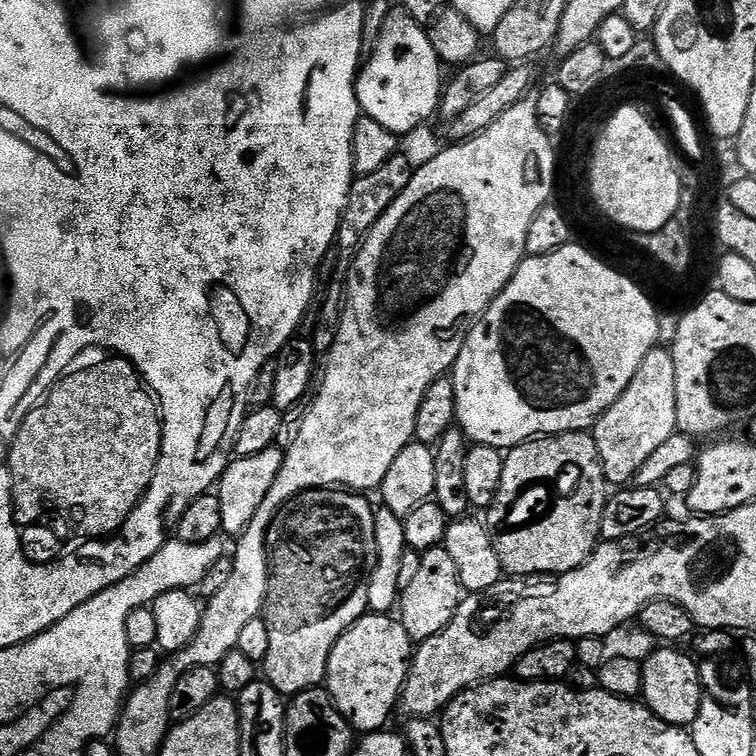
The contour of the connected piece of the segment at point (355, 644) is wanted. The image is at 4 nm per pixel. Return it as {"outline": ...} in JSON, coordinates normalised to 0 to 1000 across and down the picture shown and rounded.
{"outline":[[[483,812],[478,820],[468,823],[455,835],[447,849],[442,849],[442,860],[437,860],[434,872],[431,909],[444,930],[444,937],[472,970],[501,968],[512,959],[508,956],[517,950],[519,940],[525,940],[529,914],[534,911],[546,866],[546,847],[537,839],[528,819],[513,812]]]}

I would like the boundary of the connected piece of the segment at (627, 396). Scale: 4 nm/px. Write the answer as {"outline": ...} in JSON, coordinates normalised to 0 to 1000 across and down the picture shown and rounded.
{"outline":[[[869,458],[849,474],[844,495],[833,500],[833,511],[788,554],[782,567],[791,590],[791,606],[806,642],[825,643],[840,636],[854,606],[897,570],[894,563],[894,522],[892,521],[892,474],[882,459]]]}

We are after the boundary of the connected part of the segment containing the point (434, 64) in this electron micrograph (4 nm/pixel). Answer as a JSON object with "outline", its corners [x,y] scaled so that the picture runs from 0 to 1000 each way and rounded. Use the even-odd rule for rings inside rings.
{"outline":[[[532,8],[511,19],[500,61],[479,85],[471,103],[471,128],[478,149],[495,161],[505,161],[511,172],[533,183],[550,168],[565,165],[578,152],[585,126],[585,86],[569,56],[562,33],[554,32]]]}

